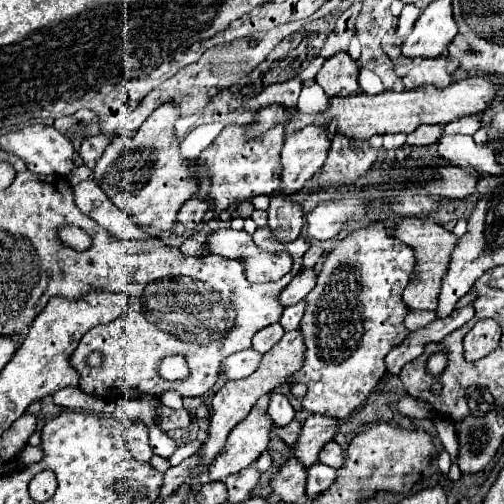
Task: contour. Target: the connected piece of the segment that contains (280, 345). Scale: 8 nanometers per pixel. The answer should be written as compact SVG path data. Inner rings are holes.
M288 331L284 333L284 337L268 351L264 353L262 357L262 363L258 367L258 371L254 371L254 375L246 377L246 379L240 379L240 381L226 381L222 385L222 389L214 395L212 399L212 405L210 405L210 427L208 427L208 437L206 441L202 443L198 455L200 455L200 463L192 469L190 473L190 479L196 479L200 473L204 473L210 463L214 461L216 453L222 451L224 443L226 443L226 437L228 433L250 413L252 405L266 393L270 393L274 387L286 383L286 379L290 375L294 375L300 367L302 367L302 359L304 359L304 341L302 341L302 335L300 331Z

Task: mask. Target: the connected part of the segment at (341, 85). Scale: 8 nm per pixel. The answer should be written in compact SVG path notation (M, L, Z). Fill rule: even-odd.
M344 51L326 59L324 67L316 75L316 83L320 83L326 95L350 95L358 91L358 73L360 65Z

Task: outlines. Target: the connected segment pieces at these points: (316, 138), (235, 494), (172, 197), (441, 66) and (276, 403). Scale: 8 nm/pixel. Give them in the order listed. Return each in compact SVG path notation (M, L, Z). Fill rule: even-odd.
M310 125L300 131L288 133L282 147L282 175L280 187L284 197L298 193L306 181L310 181L326 161L330 141L328 129Z
M246 467L244 471L226 477L224 483L228 487L228 503L240 503L250 499L258 479L260 479L260 473L254 467Z
M172 105L158 107L134 137L116 137L116 141L110 141L94 167L94 181L100 189L140 227L172 229L178 209L196 193L196 173L188 169L172 133L176 117L178 111Z
M422 59L402 79L404 89L426 87L426 83L432 87L448 87L452 83L452 77L446 73L446 59Z
M272 391L270 393L270 405L268 405L268 415L276 425L288 425L294 419L294 409L290 405L290 399L282 393Z

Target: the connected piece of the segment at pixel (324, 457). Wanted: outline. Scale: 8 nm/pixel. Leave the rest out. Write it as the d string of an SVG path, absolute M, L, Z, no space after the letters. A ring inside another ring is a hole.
M336 441L326 443L326 447L322 447L322 451L320 451L320 455L318 455L318 461L324 463L324 465L330 465L330 467L334 467L334 469L342 467L344 457L342 457L340 445L338 445Z

